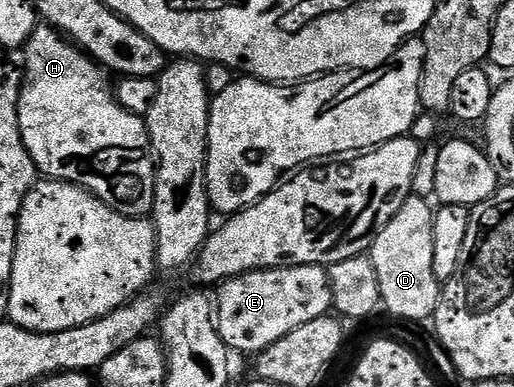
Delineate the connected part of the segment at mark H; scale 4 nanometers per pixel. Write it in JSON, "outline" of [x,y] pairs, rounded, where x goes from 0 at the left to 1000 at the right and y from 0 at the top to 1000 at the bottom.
{"outline":[[[88,59],[76,62],[74,72],[68,75],[54,111],[47,119],[49,137],[47,217],[41,253],[35,258],[35,326],[43,339],[43,357],[47,359],[51,388],[62,401],[76,450],[89,463],[132,468],[140,478],[156,478],[161,488],[183,501],[183,506],[193,509],[210,535],[218,535],[251,561],[290,563],[300,548],[304,473],[307,470],[307,421],[300,377],[292,370],[292,341],[288,339],[282,310],[263,297],[255,282],[247,282],[226,248],[224,222],[222,230],[214,222],[214,207],[218,207],[216,191],[200,178],[189,158],[181,158],[167,137],[167,129],[152,124],[142,106],[123,96],[111,75]]]}

